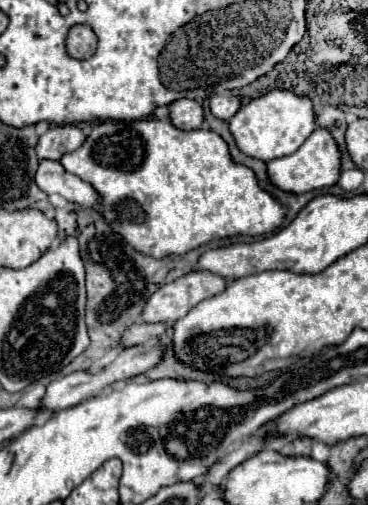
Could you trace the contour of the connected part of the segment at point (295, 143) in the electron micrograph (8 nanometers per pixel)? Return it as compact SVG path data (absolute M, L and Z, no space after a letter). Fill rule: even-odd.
M268 92L242 106L230 120L230 130L244 154L270 162L274 158L296 152L302 142L316 130L314 106L308 96L298 96L294 92Z

